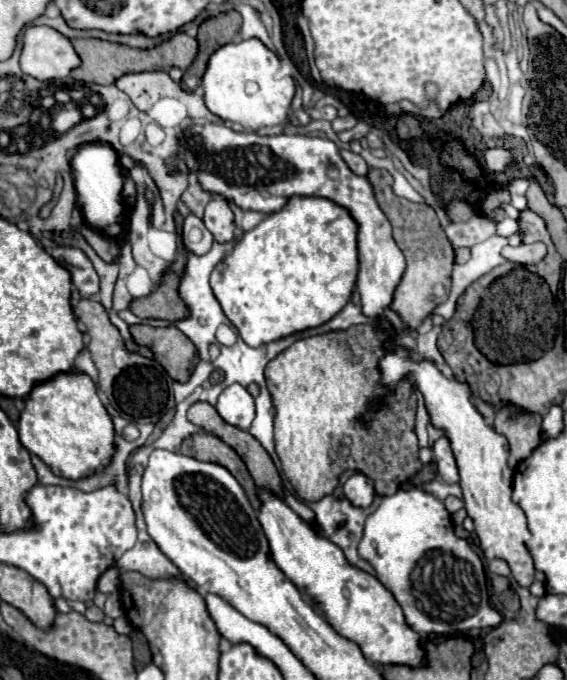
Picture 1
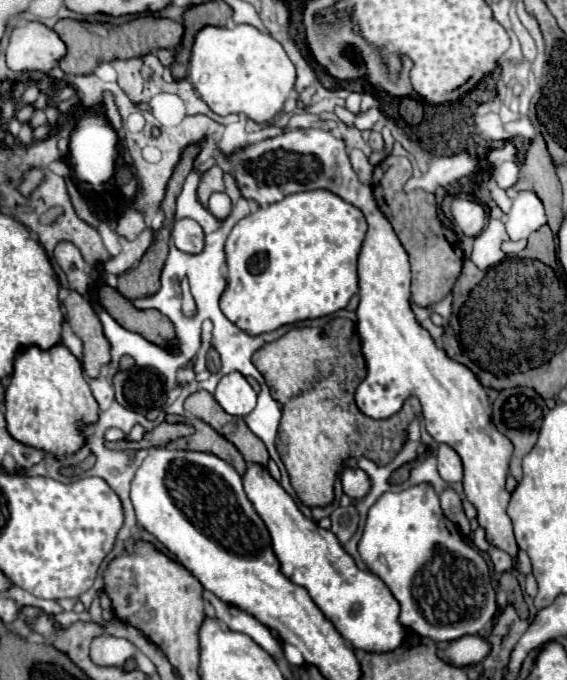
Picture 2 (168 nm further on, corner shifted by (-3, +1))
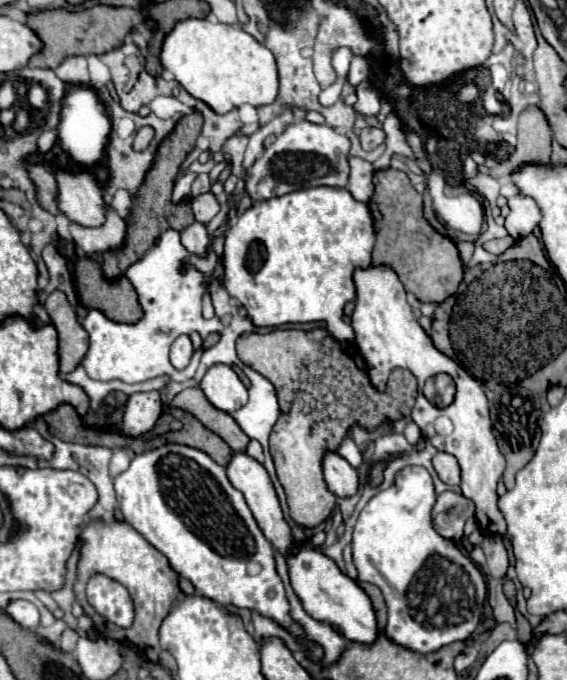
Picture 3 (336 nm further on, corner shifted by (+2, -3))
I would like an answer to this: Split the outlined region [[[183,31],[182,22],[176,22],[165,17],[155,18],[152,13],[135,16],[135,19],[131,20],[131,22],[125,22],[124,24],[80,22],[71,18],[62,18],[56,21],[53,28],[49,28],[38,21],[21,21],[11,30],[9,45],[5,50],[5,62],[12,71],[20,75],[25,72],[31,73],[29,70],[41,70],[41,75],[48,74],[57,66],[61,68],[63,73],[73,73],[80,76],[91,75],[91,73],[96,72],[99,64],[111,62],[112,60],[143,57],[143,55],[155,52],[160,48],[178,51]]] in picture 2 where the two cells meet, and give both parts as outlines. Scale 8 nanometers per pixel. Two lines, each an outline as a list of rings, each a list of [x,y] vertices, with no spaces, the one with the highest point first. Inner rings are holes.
[[[144,13],[135,16],[131,22],[124,24],[104,24],[101,22],[86,22],[62,18],[56,21],[52,28],[60,40],[64,42],[66,53],[59,60],[58,67],[63,73],[91,75],[96,72],[98,65],[112,60],[143,57],[160,48],[178,51],[181,45],[184,26],[182,22],[176,22],[165,17],[155,18],[152,13]]]
[[[19,22],[9,36],[5,62],[14,72],[23,75],[29,70],[48,74],[65,56],[66,47],[52,28],[40,22]]]

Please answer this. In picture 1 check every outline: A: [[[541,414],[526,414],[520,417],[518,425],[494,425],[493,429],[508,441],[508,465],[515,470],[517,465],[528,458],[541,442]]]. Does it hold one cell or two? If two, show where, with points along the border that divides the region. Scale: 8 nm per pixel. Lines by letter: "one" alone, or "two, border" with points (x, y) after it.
A: one

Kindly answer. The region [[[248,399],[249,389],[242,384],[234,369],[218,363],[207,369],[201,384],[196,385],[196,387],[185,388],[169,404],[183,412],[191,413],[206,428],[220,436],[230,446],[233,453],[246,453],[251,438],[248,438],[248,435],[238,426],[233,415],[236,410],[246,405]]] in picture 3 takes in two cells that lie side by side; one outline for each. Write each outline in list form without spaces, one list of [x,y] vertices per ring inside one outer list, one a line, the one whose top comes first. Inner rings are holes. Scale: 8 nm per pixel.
[[[218,363],[207,369],[199,387],[215,408],[230,415],[245,406],[249,399],[249,389],[234,369],[225,364]]]
[[[199,385],[185,388],[169,404],[183,412],[191,413],[206,428],[220,436],[233,453],[246,453],[251,438],[248,438],[248,435],[238,426],[233,415],[218,410],[206,399]]]

